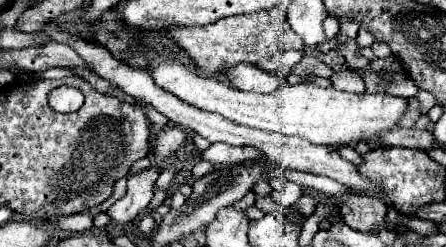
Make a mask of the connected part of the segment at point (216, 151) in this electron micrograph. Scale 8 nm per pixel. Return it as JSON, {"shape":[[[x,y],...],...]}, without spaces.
{"shape":[[[213,143],[209,149],[201,153],[203,161],[217,163],[217,165],[233,165],[233,163],[247,163],[247,161],[257,161],[265,159],[265,155],[255,149],[255,147],[233,147],[227,143]]]}

